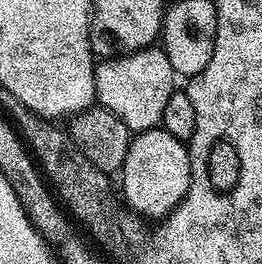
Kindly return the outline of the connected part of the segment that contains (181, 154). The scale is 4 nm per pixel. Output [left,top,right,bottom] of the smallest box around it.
[120,126,190,222]

